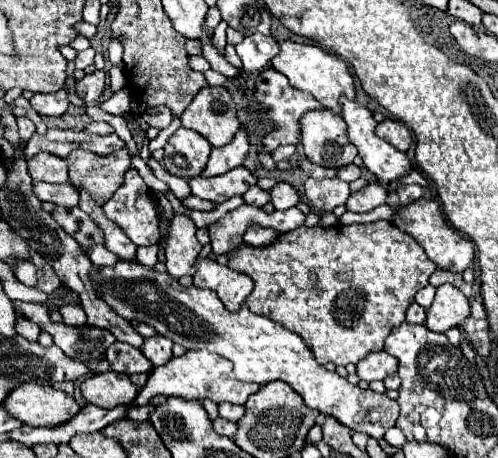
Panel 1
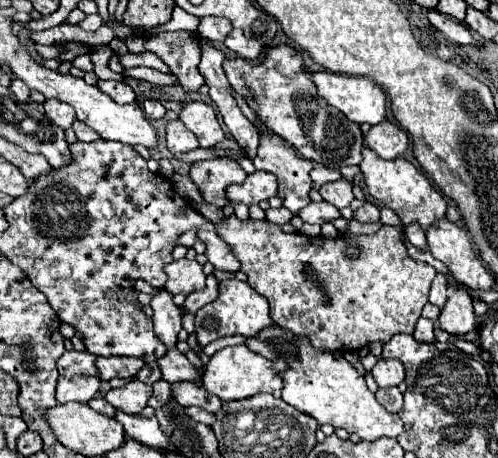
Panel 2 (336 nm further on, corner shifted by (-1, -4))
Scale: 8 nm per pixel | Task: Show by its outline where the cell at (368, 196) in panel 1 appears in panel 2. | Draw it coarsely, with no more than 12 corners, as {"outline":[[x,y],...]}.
{"outline":[[365,202],[355,210],[353,218],[359,222],[377,222],[379,208]]}

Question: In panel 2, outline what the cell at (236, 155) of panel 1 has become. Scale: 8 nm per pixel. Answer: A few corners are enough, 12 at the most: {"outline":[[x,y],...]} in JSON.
{"outline":[[231,158],[191,164],[191,180],[213,202],[213,184],[239,184],[245,170]]}

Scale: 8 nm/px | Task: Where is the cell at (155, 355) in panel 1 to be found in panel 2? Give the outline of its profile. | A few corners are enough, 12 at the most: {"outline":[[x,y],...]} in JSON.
{"outline":[[177,348],[157,360],[163,380],[193,382],[197,370]]}

